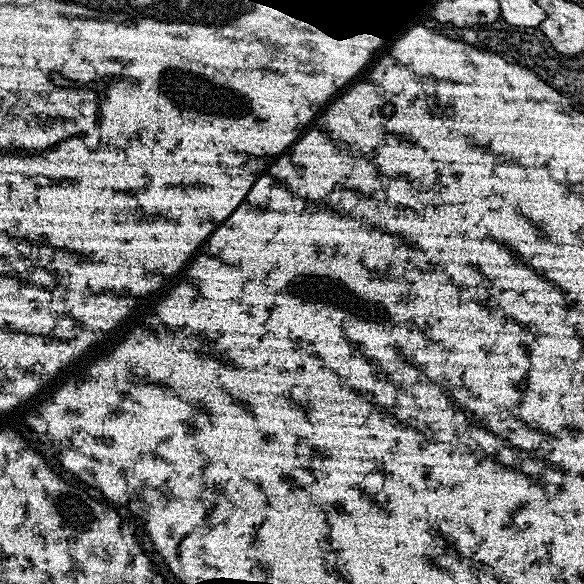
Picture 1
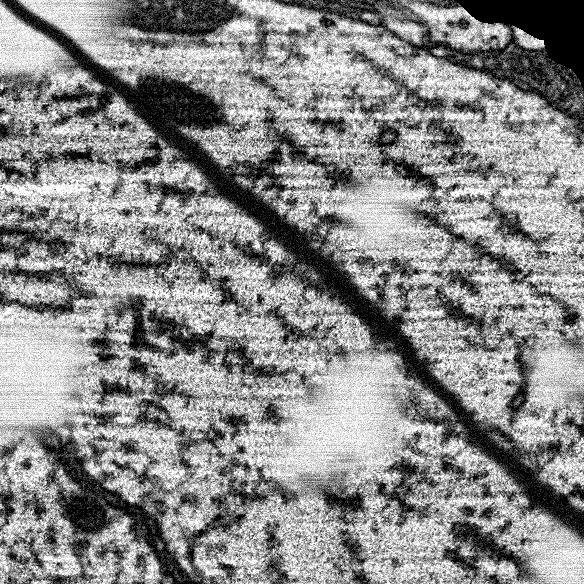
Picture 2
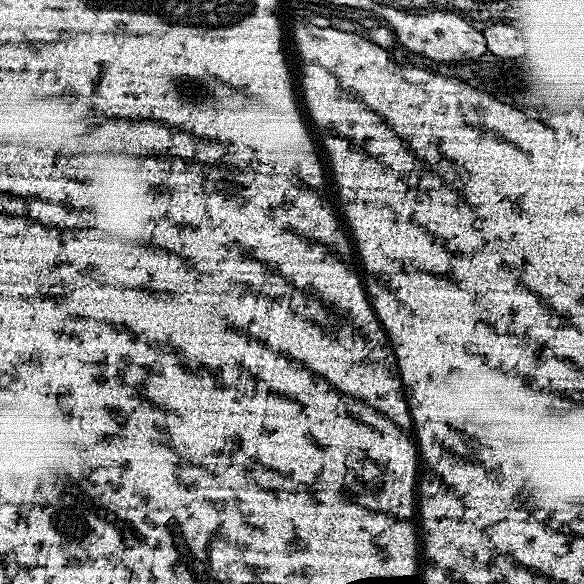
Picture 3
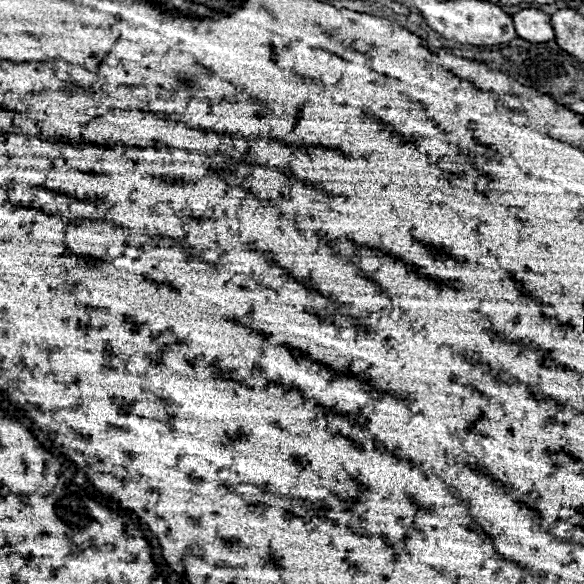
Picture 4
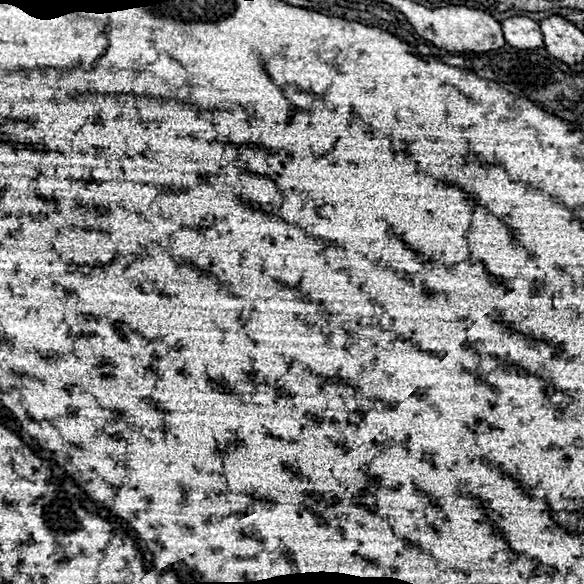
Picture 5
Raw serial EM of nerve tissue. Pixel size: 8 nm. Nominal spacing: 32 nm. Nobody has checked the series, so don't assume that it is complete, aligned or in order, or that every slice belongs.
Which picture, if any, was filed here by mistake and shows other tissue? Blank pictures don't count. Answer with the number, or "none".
none

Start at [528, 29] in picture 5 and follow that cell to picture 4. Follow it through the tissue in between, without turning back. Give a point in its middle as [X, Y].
[533, 26]

